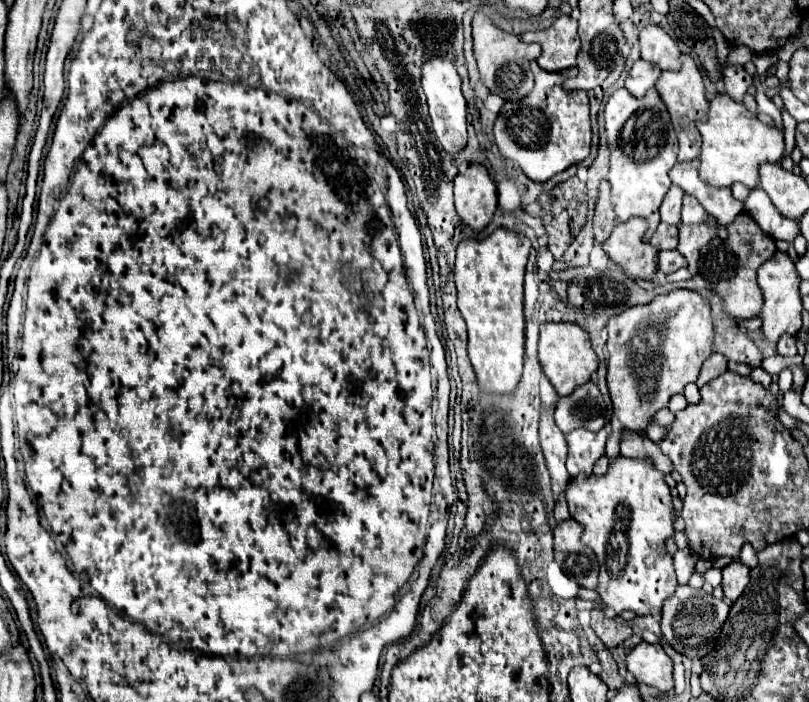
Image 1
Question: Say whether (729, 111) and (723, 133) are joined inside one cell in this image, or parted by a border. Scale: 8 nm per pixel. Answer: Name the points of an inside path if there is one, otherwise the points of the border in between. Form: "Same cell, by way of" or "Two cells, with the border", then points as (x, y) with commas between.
Same cell, by way of (734, 128)

